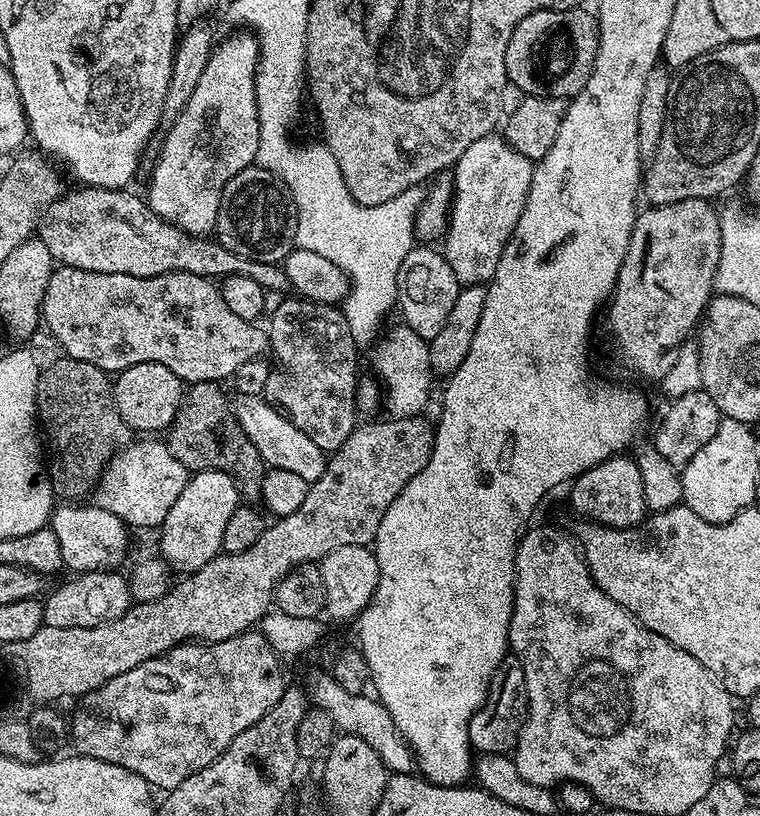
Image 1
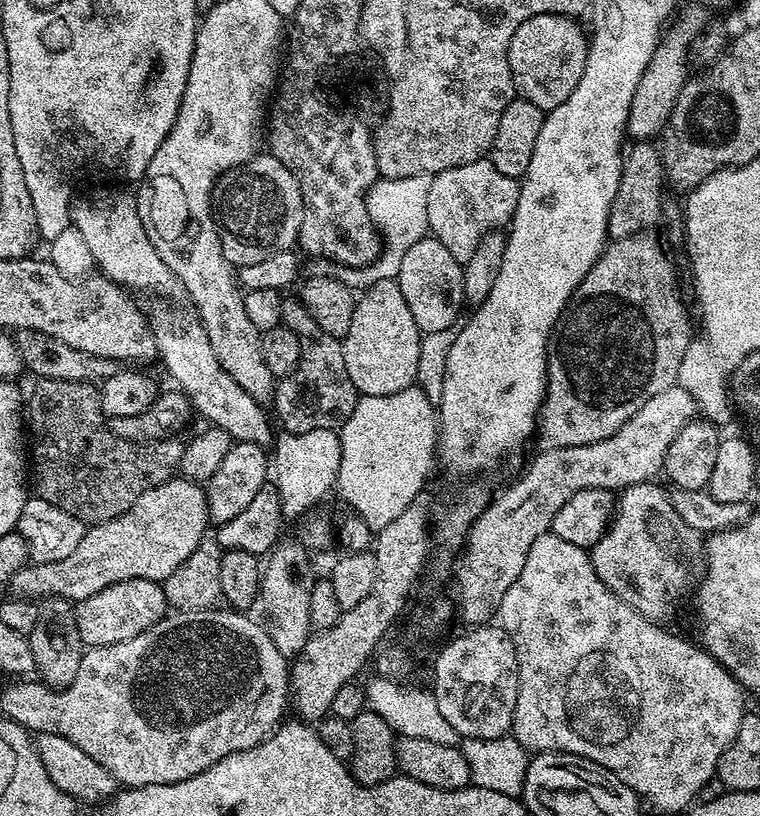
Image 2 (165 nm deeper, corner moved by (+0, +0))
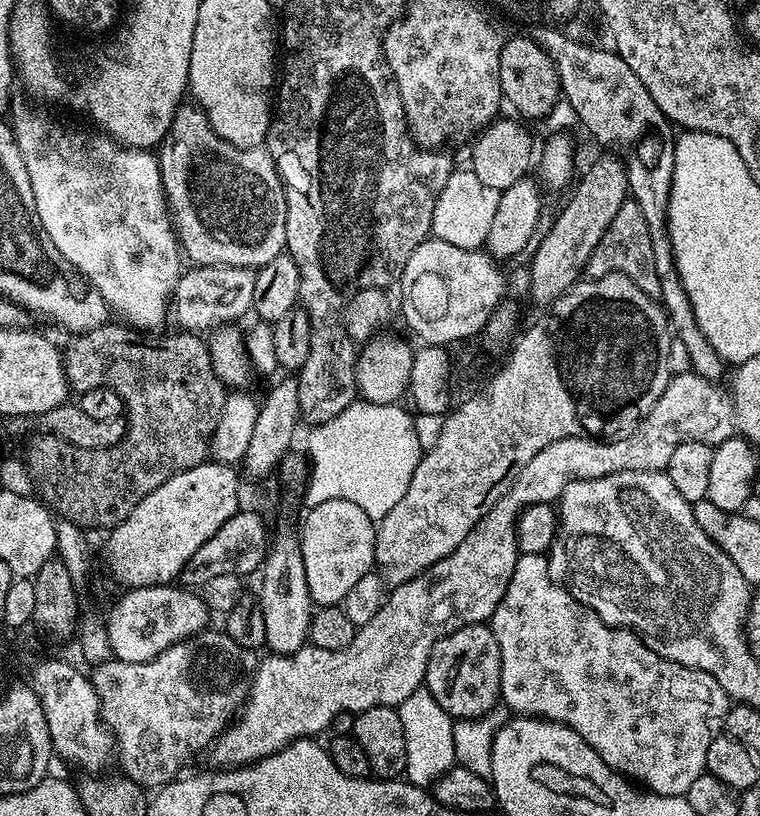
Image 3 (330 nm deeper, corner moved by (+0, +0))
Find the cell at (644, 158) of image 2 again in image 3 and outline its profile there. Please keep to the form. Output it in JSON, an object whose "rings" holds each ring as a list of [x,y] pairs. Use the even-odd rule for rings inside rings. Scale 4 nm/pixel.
{"rings":[[[627,200],[618,208],[614,219],[607,226],[601,241],[595,246],[590,258],[587,260],[585,275],[589,279],[605,277],[610,273],[624,273],[643,293],[652,299],[659,299],[661,282],[658,279],[658,270],[655,269],[653,242],[650,239],[649,226],[642,210],[635,201]]]}

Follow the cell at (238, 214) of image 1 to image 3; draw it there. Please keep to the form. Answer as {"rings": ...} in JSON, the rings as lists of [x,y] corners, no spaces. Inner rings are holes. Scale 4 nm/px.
{"rings":[[[181,103],[180,109],[174,114],[174,120],[170,122],[170,130],[164,135],[164,141],[158,145],[158,159],[160,162],[160,177],[164,187],[164,199],[168,201],[168,211],[174,225],[174,231],[178,237],[178,243],[183,255],[192,259],[193,265],[221,264],[222,266],[242,266],[243,268],[259,269],[263,264],[269,264],[275,257],[285,251],[286,244],[286,198],[287,191],[284,181],[280,179],[280,171],[272,161],[267,147],[239,148],[230,142],[226,142],[208,124],[206,114],[195,103]]]}

